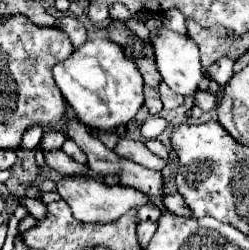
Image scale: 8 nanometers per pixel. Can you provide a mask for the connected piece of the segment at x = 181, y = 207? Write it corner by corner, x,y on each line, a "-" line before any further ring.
176,193
174,195
166,195
162,199
162,203
168,211
176,215
184,216
187,218
191,217
191,211
179,193

